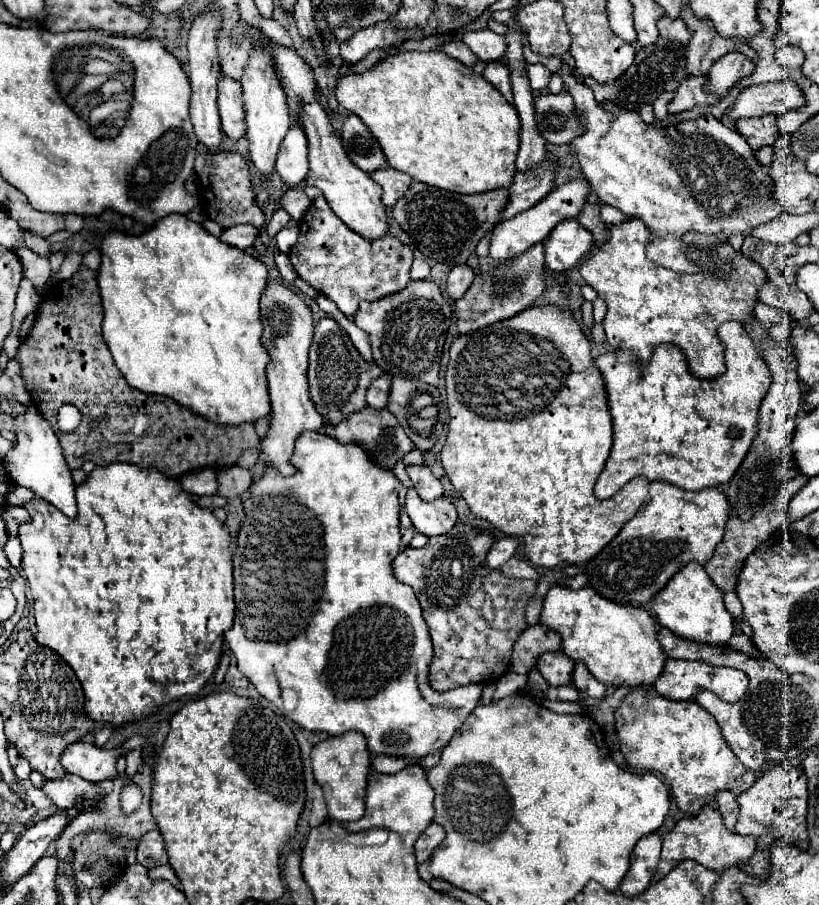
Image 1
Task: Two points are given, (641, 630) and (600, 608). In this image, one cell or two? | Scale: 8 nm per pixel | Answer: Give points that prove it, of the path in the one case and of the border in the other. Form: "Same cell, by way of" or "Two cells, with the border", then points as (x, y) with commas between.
Same cell, by way of (621, 622)

